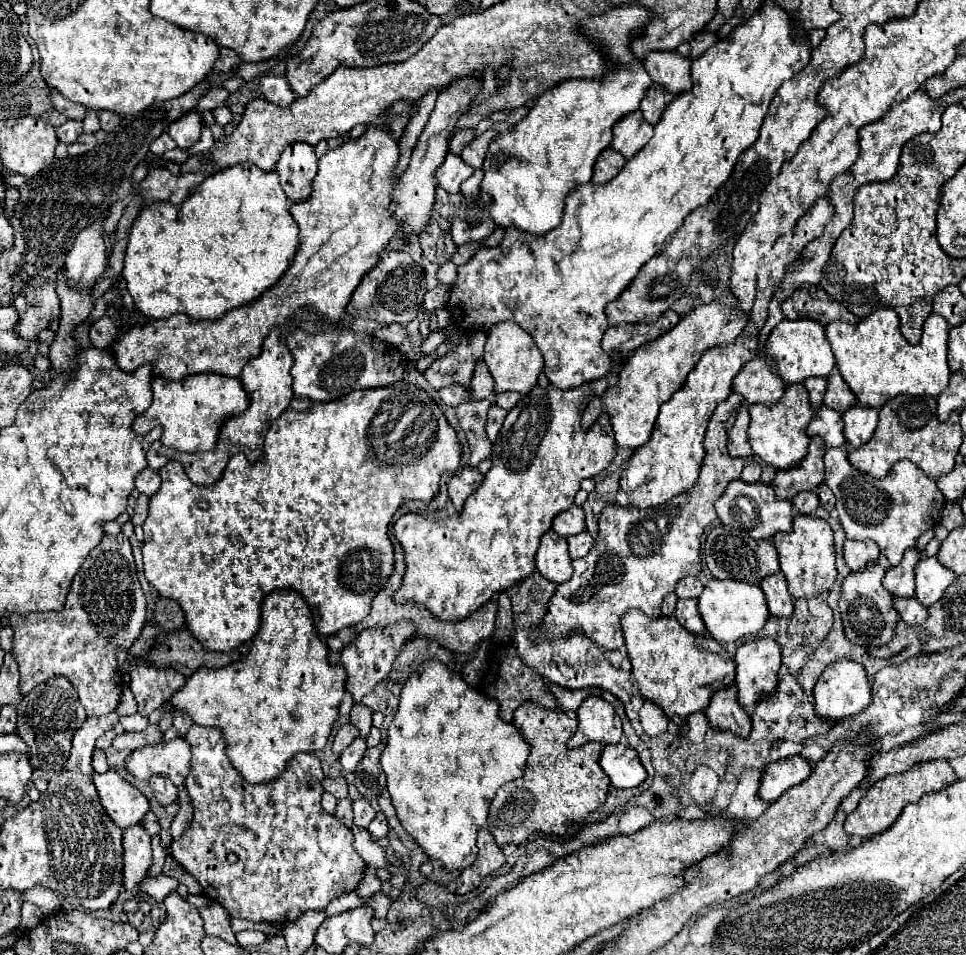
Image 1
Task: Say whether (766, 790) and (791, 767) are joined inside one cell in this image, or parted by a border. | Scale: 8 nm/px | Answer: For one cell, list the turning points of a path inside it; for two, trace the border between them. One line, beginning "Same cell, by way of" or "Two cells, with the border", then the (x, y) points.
Same cell, by way of (780, 780)

